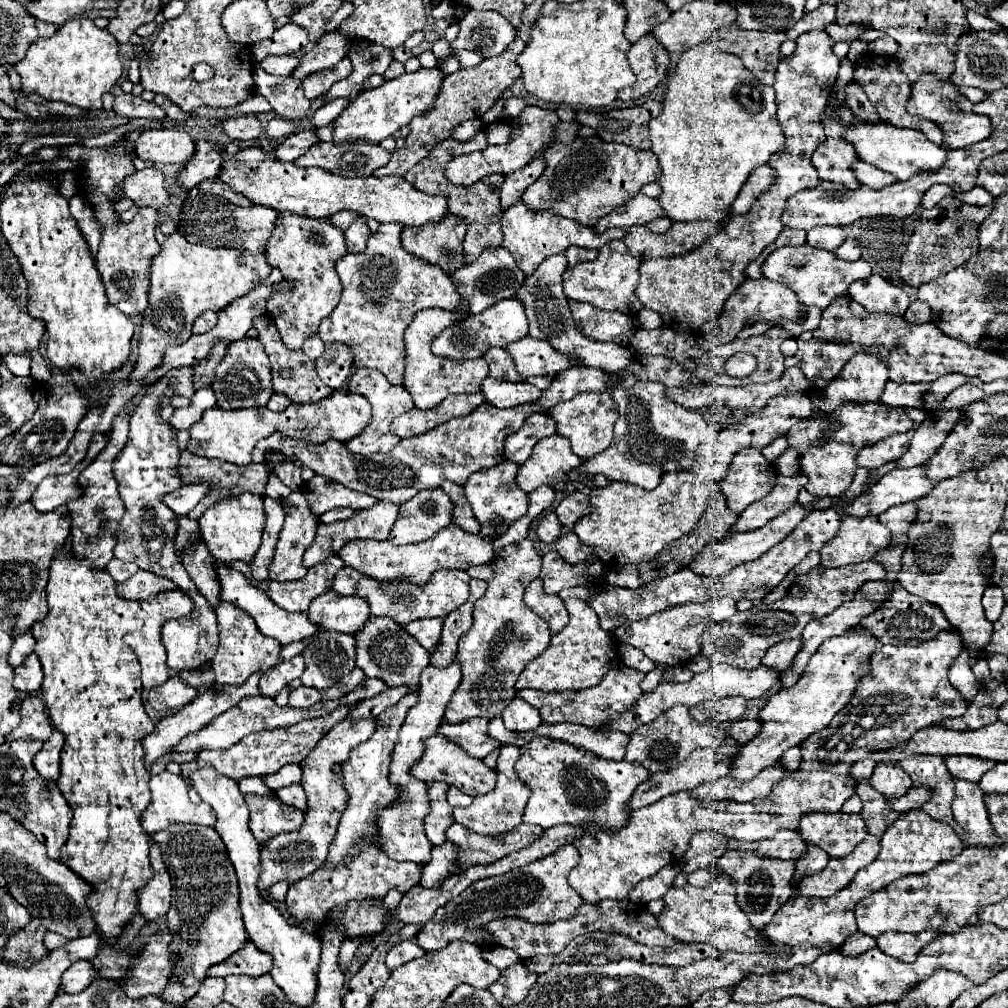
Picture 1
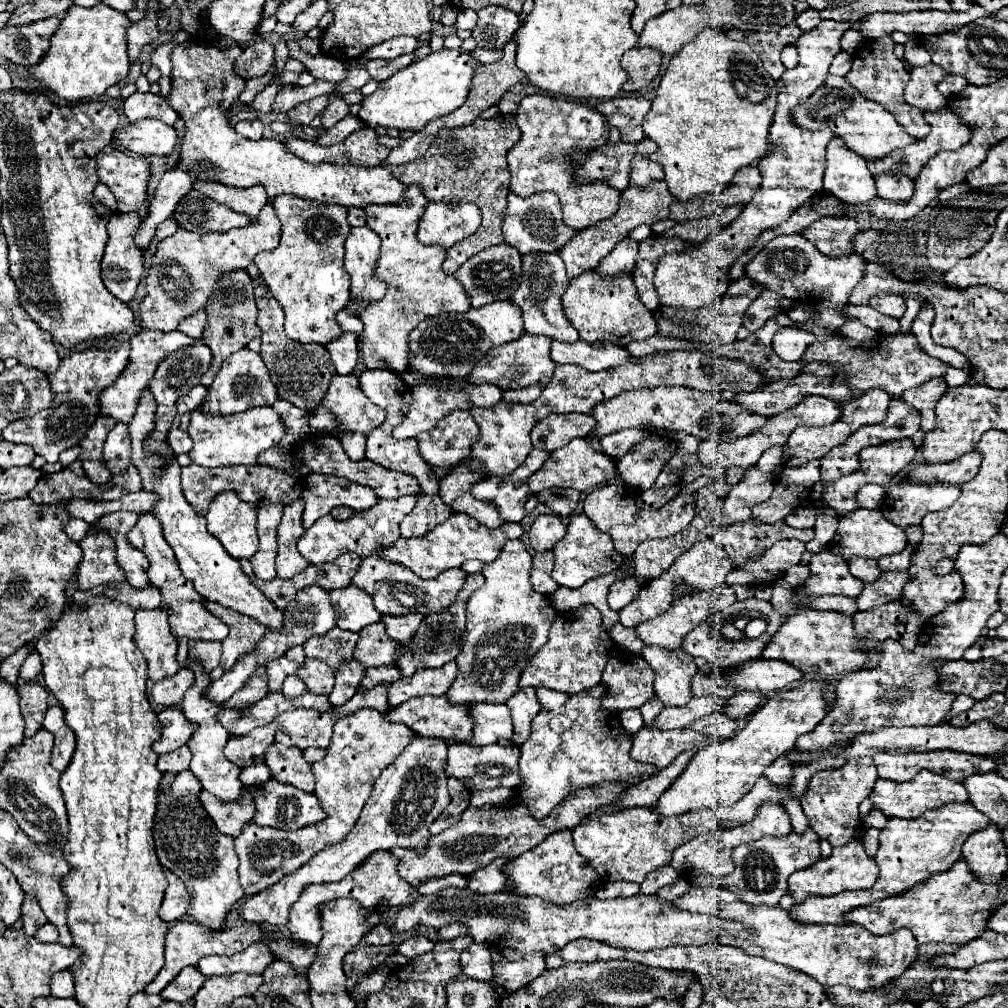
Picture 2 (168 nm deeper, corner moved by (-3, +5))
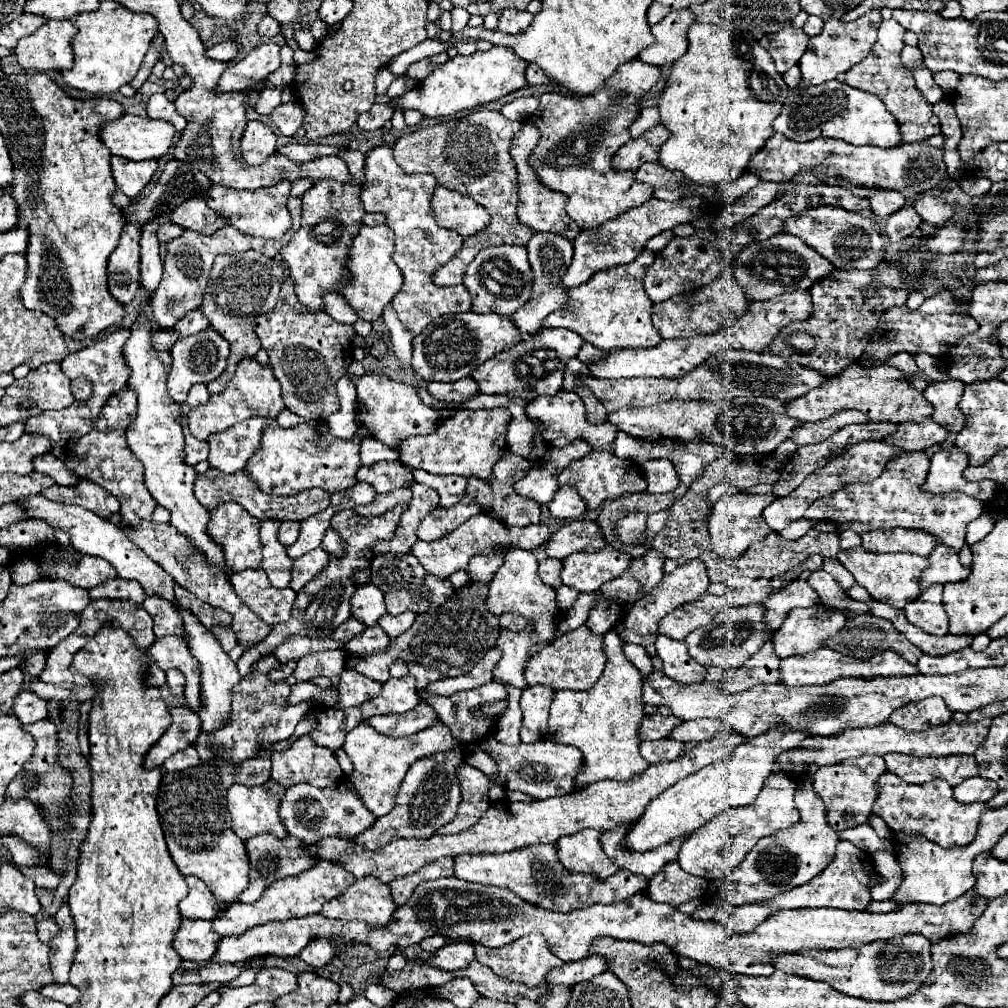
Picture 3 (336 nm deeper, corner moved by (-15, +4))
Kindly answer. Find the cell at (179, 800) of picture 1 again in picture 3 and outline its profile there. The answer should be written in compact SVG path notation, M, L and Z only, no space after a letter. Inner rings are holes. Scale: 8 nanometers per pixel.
M269 779L267 783L259 785L259 787L245 787L245 785L231 785L229 791L227 791L227 807L229 807L229 813L231 813L231 819L233 819L233 833L239 837L239 839L249 839L249 837L255 837L259 833L273 833L277 837L285 837L287 831L277 815L279 811L279 801L285 793L285 787L281 787L277 781Z

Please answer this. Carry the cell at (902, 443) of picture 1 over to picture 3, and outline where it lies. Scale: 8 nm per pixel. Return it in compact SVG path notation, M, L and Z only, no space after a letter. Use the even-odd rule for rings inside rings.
M925 451L899 453L887 461L883 473L871 483L847 483L835 495L817 499L807 511L805 517L813 521L817 531L843 533L853 529L855 533L865 533L873 529L921 529L937 537L939 543L955 549L957 553L965 545L965 527L983 513L983 503L963 493L949 493L945 497L935 497L931 493L919 491L929 469L929 457Z

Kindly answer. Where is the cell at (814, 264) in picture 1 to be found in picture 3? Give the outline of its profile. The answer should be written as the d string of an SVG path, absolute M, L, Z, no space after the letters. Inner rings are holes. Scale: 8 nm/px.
M779 233L773 235L771 239L751 243L733 263L733 275L737 283L743 287L747 299L751 301L767 301L791 289L807 291L815 285L815 281L821 281L833 269L835 267L831 265L831 261L819 257L819 253L815 253L815 249L803 243L803 239L789 233Z

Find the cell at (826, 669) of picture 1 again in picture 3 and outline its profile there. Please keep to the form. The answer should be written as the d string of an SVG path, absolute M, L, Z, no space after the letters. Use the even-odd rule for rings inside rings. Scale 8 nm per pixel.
M773 729L771 733L745 739L745 743L737 745L735 751L723 761L715 761L715 765L707 765L707 769L699 769L699 773L685 777L683 781L675 783L673 787L665 789L659 797L655 797L645 809L643 817L627 833L627 839L623 843L635 851L649 851L663 843L669 843L675 837L697 831L709 819L713 819L715 815L727 809L751 805L759 795L767 777L775 771L775 759L779 757L779 753L793 749L795 745L799 745L799 741L803 741L803 737L811 737L811 735L787 733L787 729Z

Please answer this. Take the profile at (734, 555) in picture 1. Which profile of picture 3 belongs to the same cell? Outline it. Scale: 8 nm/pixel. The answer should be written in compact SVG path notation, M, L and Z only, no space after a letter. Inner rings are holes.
M689 561L685 565L679 565L673 573L667 573L663 577L663 581L647 595L643 595L627 613L625 617L625 641L629 643L637 643L643 645L647 649L647 653L653 657L655 655L655 639L657 639L657 623L669 615L673 609L697 601L701 597L705 597L709 587L709 577L705 575L705 565L703 561Z

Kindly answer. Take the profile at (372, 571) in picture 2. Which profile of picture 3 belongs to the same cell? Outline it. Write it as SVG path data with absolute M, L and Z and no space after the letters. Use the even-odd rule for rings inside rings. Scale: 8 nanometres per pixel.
M387 553L387 555L373 557L371 583L383 591L387 613L391 613L391 615L399 615L405 611L425 613L429 609L443 605L447 601L447 597L451 597L451 593L455 591L447 579L437 579L431 573L427 573L423 569L423 565L411 553L405 553L405 555Z

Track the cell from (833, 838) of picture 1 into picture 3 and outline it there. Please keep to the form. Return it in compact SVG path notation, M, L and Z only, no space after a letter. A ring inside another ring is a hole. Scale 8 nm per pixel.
M855 757L841 761L837 765L829 765L819 769L819 773L813 775L813 789L821 797L825 811L827 811L827 821L835 831L845 831L849 827L857 827L865 823L871 815L871 807L877 797L877 787L875 781L887 771L883 757Z

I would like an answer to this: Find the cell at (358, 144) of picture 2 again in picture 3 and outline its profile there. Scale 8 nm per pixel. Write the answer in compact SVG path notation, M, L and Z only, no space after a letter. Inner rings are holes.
M287 143L279 149L279 153L283 153L285 157L289 157L291 161L313 161L325 155L339 155L341 149L339 147L331 147L331 145L301 145L301 143Z

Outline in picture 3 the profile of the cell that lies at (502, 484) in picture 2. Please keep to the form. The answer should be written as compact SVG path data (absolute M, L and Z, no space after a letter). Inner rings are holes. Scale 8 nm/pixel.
M575 439L567 447L549 447L545 457L541 457L529 471L527 475L513 485L515 493L527 499L537 501L541 507L547 505L553 495L557 493L557 475L565 469L575 459L585 457L591 451L591 447L583 439Z

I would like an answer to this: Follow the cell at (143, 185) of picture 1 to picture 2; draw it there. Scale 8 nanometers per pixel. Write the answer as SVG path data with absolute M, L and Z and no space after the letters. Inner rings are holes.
M105 146L97 154L97 174L117 198L119 212L133 212L145 204L149 182L149 160Z

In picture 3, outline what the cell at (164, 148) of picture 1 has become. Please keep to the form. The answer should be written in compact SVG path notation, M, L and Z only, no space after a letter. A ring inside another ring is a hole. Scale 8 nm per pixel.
M123 115L115 121L109 121L101 127L101 141L111 149L113 155L141 161L141 159L159 159L163 157L175 139L175 127L167 121L149 119L149 117L137 117L137 115Z

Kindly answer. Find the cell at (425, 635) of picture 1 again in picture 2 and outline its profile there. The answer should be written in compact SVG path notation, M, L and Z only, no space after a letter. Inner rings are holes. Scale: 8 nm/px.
M409 612L403 616L381 616L381 622L385 624L385 632L391 640L407 644L407 640L417 632L419 624L423 624L423 614Z

